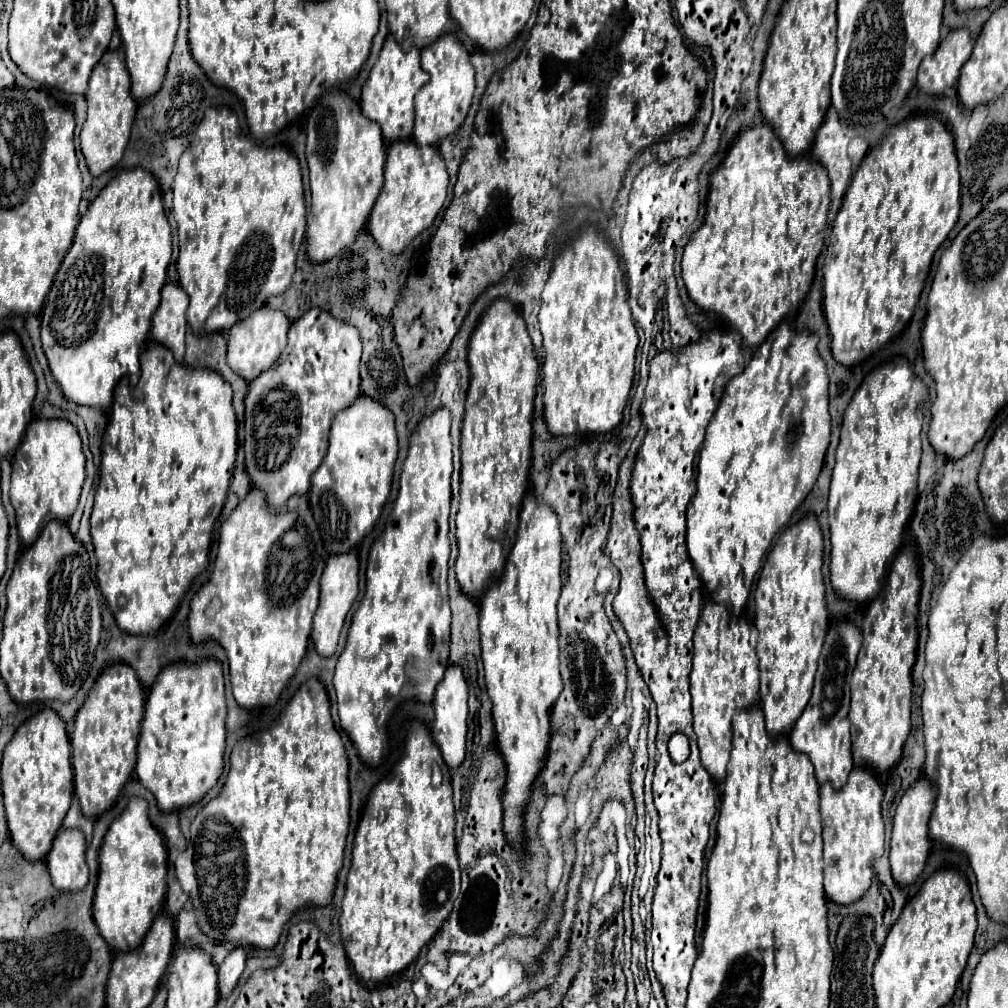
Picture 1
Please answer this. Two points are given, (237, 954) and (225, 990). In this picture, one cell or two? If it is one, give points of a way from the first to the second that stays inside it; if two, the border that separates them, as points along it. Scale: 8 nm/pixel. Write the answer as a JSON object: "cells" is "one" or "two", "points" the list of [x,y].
{"cells":"one","points":[[232,975]]}

